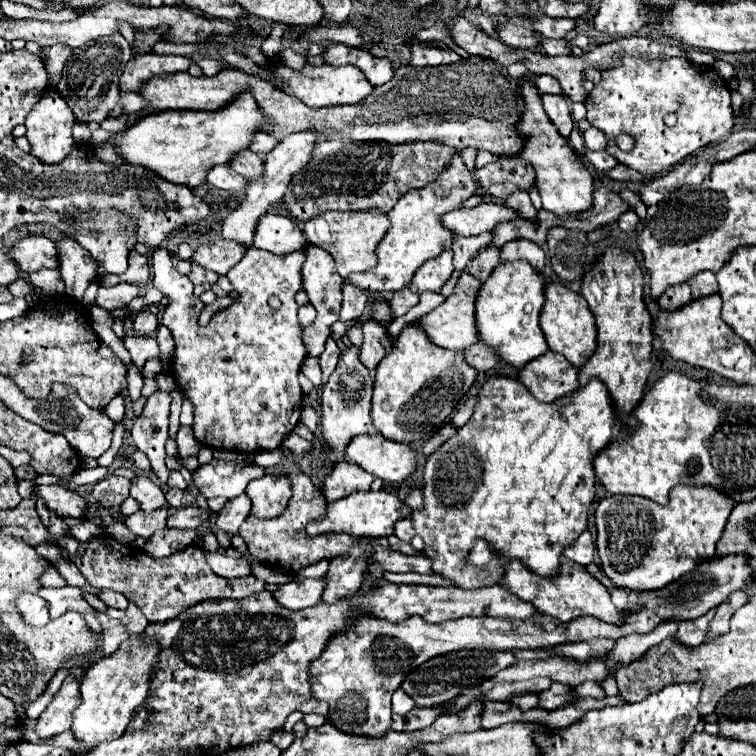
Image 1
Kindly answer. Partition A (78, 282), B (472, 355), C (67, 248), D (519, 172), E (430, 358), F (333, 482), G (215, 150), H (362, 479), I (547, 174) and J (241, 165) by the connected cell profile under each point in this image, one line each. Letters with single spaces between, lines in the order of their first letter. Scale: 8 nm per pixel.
A C
B
D
E
F H
G
I
J

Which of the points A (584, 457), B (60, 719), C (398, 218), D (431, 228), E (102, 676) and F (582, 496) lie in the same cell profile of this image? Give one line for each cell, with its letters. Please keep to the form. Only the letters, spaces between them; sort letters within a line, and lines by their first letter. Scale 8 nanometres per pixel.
A F
B
C D
E

